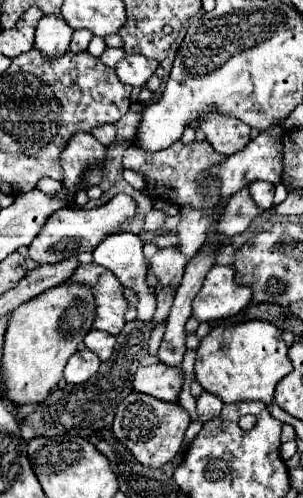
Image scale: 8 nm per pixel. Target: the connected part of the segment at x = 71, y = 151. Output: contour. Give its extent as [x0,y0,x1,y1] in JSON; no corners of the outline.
[60,133,108,189]

